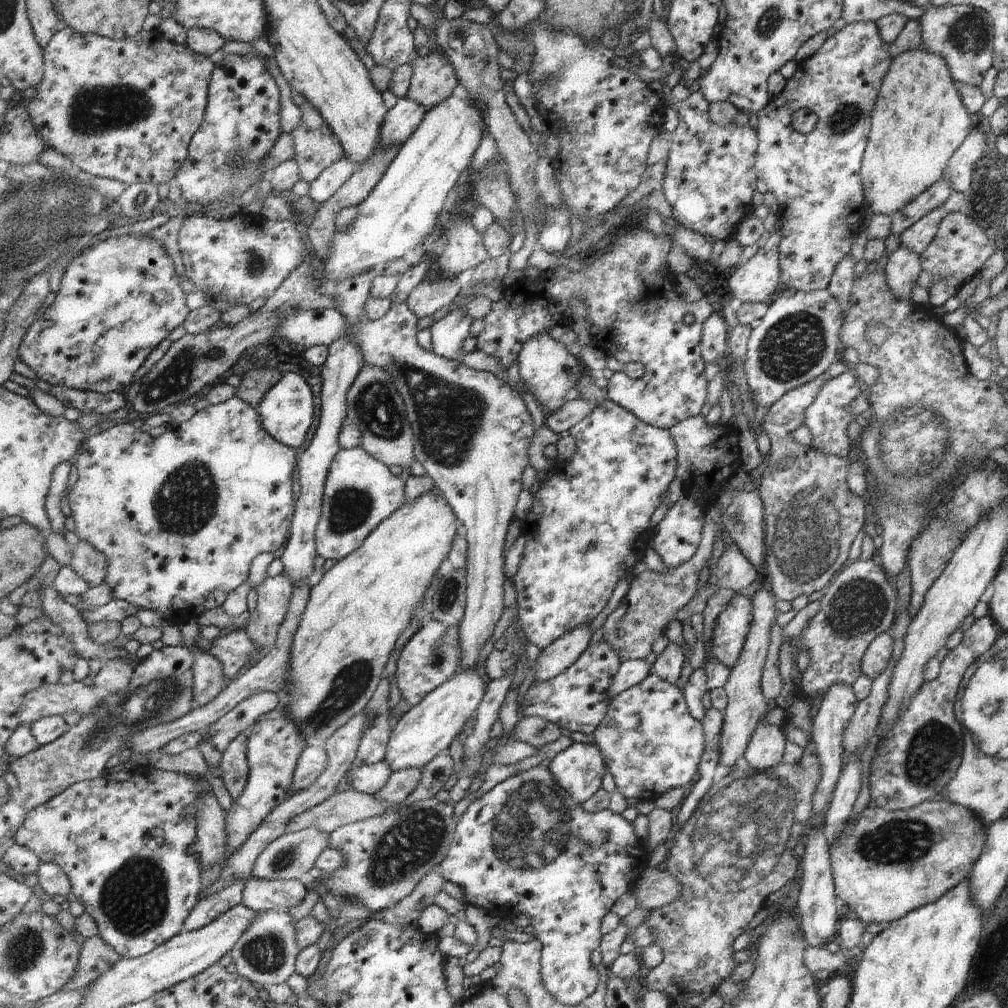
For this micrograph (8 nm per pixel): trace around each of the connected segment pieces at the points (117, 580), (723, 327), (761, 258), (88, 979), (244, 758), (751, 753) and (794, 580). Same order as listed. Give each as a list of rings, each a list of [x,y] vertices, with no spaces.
[[[239,396],[233,397],[220,405],[210,404],[205,408],[205,410],[195,413],[188,421],[177,426],[170,425],[162,435],[155,439],[151,438],[149,433],[145,431],[134,429],[131,424],[128,424],[126,421],[118,422],[114,427],[96,435],[91,435],[88,438],[86,444],[83,445],[79,451],[75,460],[75,465],[78,469],[79,478],[68,496],[69,506],[72,512],[71,516],[75,520],[75,534],[80,539],[89,541],[97,550],[100,550],[108,558],[108,573],[105,583],[113,589],[114,598],[132,602],[145,610],[155,610],[159,612],[162,617],[167,614],[169,618],[177,620],[177,624],[179,624],[179,622],[187,622],[189,619],[198,619],[205,611],[223,606],[223,602],[229,598],[229,594],[235,592],[235,590],[237,590],[245,580],[249,580],[253,560],[255,560],[262,552],[272,552],[279,555],[283,548],[285,548],[288,538],[290,537],[290,528],[292,527],[292,520],[296,513],[297,503],[297,495],[294,492],[294,480],[298,470],[297,452],[295,452],[293,447],[283,444],[281,441],[278,441],[276,437],[271,436],[269,432],[265,430],[260,412],[255,407],[247,404],[244,400],[241,400],[241,397]]]
[[[712,313],[704,320],[701,331],[701,352],[705,364],[717,364],[727,345],[727,330],[729,317],[719,317],[717,313]]]
[[[775,222],[774,232],[760,245],[758,251],[743,264],[736,266],[727,277],[727,288],[731,296],[741,302],[768,303],[776,296],[780,281],[778,242],[779,222]]]
[[[99,936],[87,939],[80,952],[80,964],[77,974],[70,978],[67,987],[61,991],[76,991],[85,989],[101,973],[117,964],[122,956],[109,947],[108,944]]]
[[[248,732],[241,733],[226,748],[220,762],[218,775],[233,798],[237,801],[244,795],[250,777],[250,764],[248,761]]]
[[[773,707],[767,708],[762,720],[756,725],[744,750],[745,762],[749,769],[762,771],[782,762],[785,735],[780,726],[765,721],[766,715]]]
[[[817,375],[805,384],[788,390],[767,409],[760,422],[760,430],[767,434],[770,442],[769,460],[755,487],[764,512],[765,560],[762,577],[776,600],[785,602],[800,594],[808,596],[815,590],[823,590],[829,584],[846,562],[850,544],[868,517],[865,511],[866,499],[855,496],[847,486],[848,459],[819,452],[791,439],[791,432],[802,425],[804,410],[813,402],[825,381],[823,375]]]

